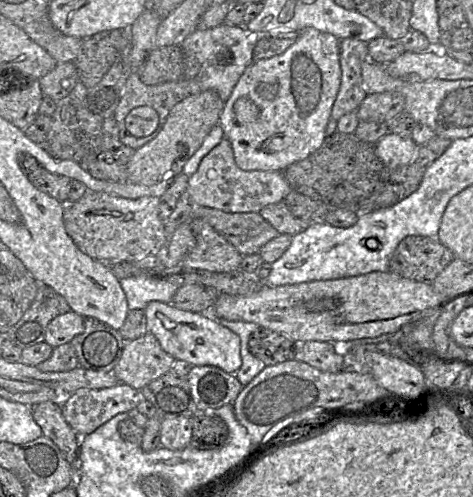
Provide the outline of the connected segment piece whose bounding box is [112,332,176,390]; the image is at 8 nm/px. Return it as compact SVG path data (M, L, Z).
M147 332L135 340L126 341L112 372L119 383L141 390L169 372L175 361L163 350L157 338Z

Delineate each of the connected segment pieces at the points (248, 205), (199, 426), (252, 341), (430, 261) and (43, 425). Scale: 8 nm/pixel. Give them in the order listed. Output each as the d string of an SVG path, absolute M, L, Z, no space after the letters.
M223 137L202 159L197 171L189 176L187 191L196 207L237 213L260 212L267 205L283 202L292 188L282 172L240 169L235 162L230 141Z
M197 412L191 417L192 438L190 446L196 449L216 449L225 445L228 428L218 417Z
M258 327L249 339L249 351L266 366L273 366L294 359L296 343L264 327Z
M410 235L395 249L389 272L414 281L432 282L454 258L451 250L438 240L438 235Z
M45 401L32 407L34 421L71 465L78 464L80 436L65 421L59 401Z

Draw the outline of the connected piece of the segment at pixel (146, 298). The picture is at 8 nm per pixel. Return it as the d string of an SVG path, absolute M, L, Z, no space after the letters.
M151 275L129 277L119 281L126 295L130 311L144 310L151 301L171 303L173 296L180 287L172 281Z

